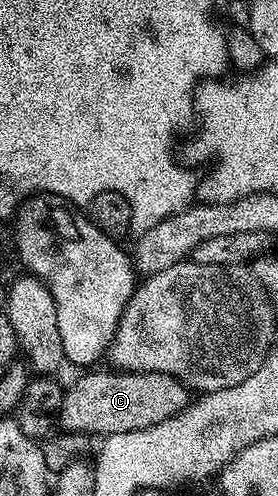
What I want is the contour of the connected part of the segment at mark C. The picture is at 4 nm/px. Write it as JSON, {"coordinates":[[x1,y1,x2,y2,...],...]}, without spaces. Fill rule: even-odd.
{"coordinates":[[111,368,99,369,80,373,83,375,72,386,68,385,64,389,57,415,58,425,60,422,64,431,87,432,90,431,90,426,107,426,107,434,137,432,141,428,149,428,161,420,177,416,193,398,192,391,168,374,133,374,116,372]]}

